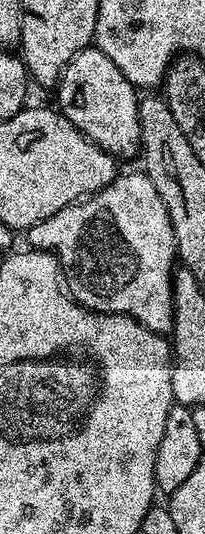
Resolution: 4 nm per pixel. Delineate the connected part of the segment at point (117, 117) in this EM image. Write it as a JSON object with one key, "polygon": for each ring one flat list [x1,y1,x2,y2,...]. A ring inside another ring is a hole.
{"polygon":[[96,46,77,52,61,75,55,89,56,107,91,142,115,158,138,155,141,147,139,126,138,89]]}

